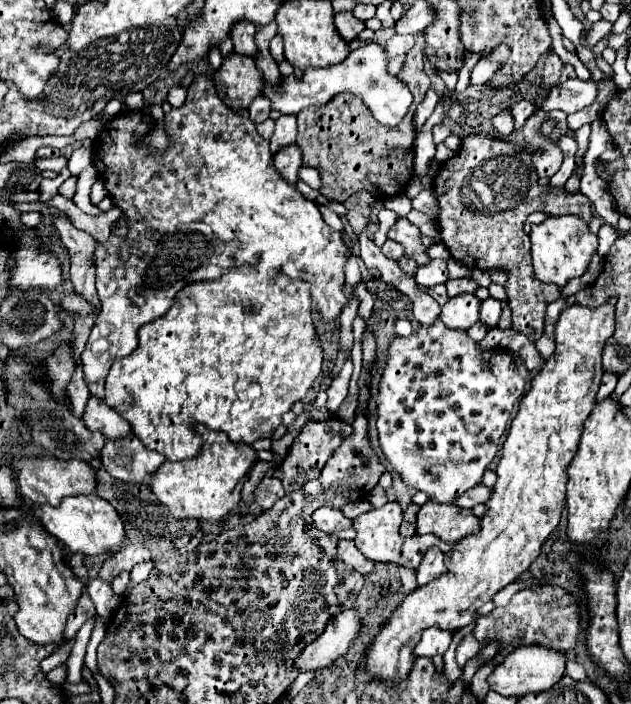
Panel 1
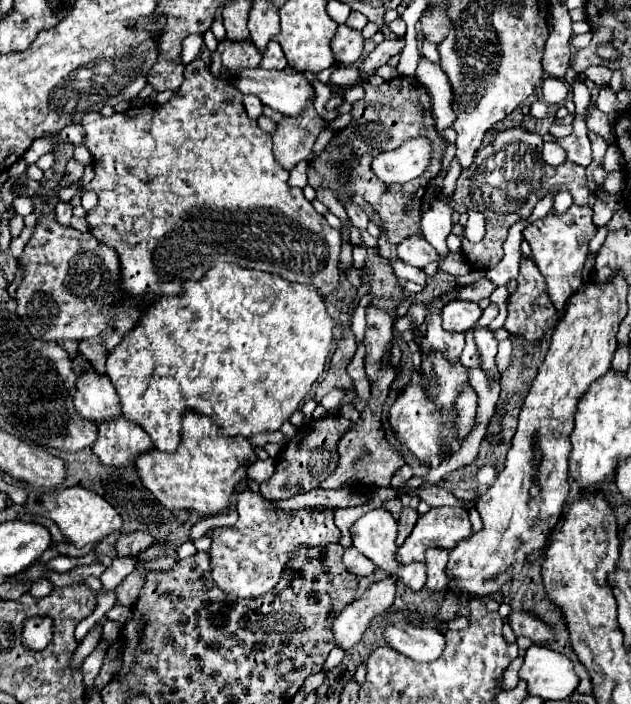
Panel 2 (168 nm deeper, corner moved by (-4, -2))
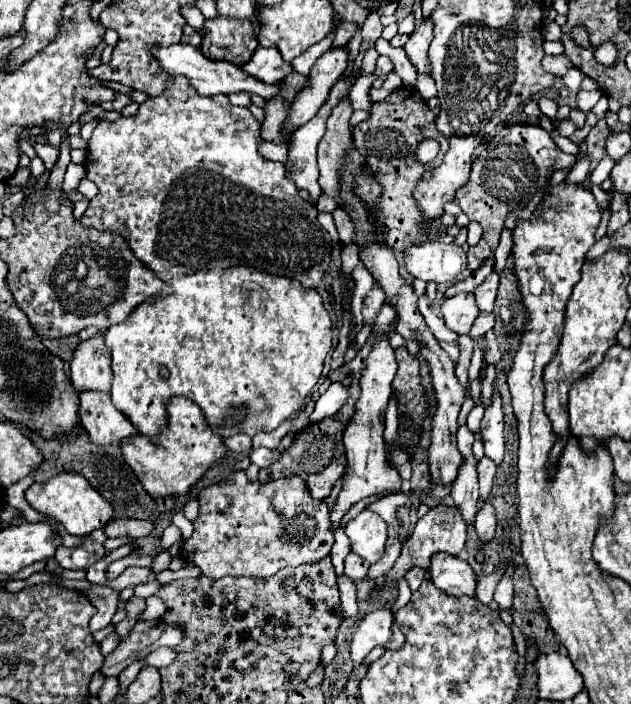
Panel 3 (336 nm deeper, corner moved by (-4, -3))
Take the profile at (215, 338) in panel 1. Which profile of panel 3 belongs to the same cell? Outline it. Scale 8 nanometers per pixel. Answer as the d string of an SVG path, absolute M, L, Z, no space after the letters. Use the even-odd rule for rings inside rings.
M246 267L206 269L206 271L186 275L186 277L174 277L172 283L164 285L164 289L162 289L162 293L158 293L158 297L150 297L150 301L142 301L142 305L138 305L138 309L134 309L134 313L130 313L130 317L124 323L112 325L106 331L106 345L112 351L112 363L110 363L110 367L112 367L112 389L110 389L112 403L116 405L116 409L120 409L130 419L130 423L142 435L154 437L156 433L160 433L162 425L166 425L166 401L174 395L184 395L202 409L206 423L220 437L232 437L236 433L246 433L246 435L254 437L260 431L266 431L266 433L274 431L282 421L286 421L288 417L292 417L296 411L300 411L304 407L304 399L312 393L314 385L318 383L318 379L322 375L324 359L332 347L332 321L330 321L328 311L324 309L324 303L322 303L322 297L318 295L318 291L302 287L300 281L262 273L258 269L246 269Z

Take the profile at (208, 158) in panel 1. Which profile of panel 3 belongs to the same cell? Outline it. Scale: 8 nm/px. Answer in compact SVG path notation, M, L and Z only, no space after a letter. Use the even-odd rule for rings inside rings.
M174 77L170 81L170 85L166 85L166 89L158 97L148 97L144 103L140 103L140 109L134 117L120 117L114 123L102 121L94 129L94 133L88 141L84 167L86 167L86 177L96 183L98 195L90 201L90 207L86 209L86 213L82 215L80 221L88 227L94 227L100 231L112 231L112 233L118 233L124 239L128 239L134 255L146 267L156 271L156 275L162 277L164 281L168 281L172 277L172 273L178 271L178 267L180 267L178 255L182 255L182 267L188 267L188 273L200 271L200 269L212 269L212 267L246 265L246 267L258 267L258 269L274 273L274 275L298 279L304 287L316 287L318 281L324 277L324 273L330 267L330 249L332 249L330 235L318 223L316 207L312 203L304 201L298 195L298 187L286 177L284 163L274 163L274 161L264 159L258 153L258 143L260 143L260 123L254 119L254 115L246 107L230 105L226 95L202 97L196 93L196 89L192 85L186 83L186 77Z

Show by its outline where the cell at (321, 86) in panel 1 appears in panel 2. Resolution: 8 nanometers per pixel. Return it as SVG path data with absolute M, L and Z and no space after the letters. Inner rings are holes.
M238 70L234 86L242 94L254 94L262 104L278 110L284 116L298 116L308 102L316 100L314 86L304 74L286 74L284 70Z

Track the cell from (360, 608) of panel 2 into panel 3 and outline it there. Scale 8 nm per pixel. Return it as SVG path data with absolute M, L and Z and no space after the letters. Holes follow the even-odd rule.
M438 505L434 509L430 509L414 527L414 531L410 533L410 537L404 541L402 545L402 553L396 561L396 565L390 569L390 573L384 577L384 581L398 581L406 575L406 571L410 571L412 567L422 567L428 571L430 567L430 557L434 553L450 553L450 555L458 555L464 547L466 541L466 523L460 515L460 511L456 507L446 507L446 505Z

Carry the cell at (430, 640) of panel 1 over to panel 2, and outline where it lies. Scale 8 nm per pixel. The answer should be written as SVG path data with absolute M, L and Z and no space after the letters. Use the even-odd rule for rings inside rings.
M392 624L384 632L394 650L414 662L430 662L446 648L446 638L436 628L416 628L412 624Z

